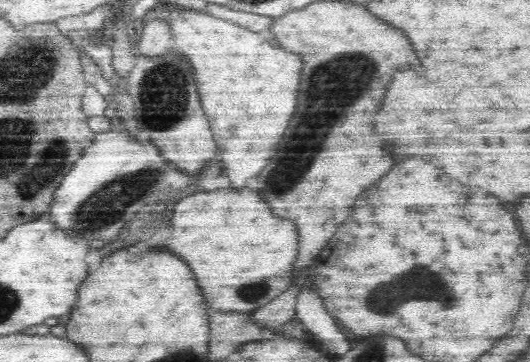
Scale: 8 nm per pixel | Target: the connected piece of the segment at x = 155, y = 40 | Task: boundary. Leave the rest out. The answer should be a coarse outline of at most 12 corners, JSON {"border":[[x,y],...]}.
{"border":[[145,20],[134,52],[154,58],[170,46],[164,20]]}

